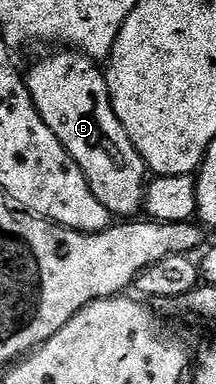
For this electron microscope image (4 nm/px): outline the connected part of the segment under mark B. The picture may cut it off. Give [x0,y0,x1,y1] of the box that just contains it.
[25,48,148,219]

